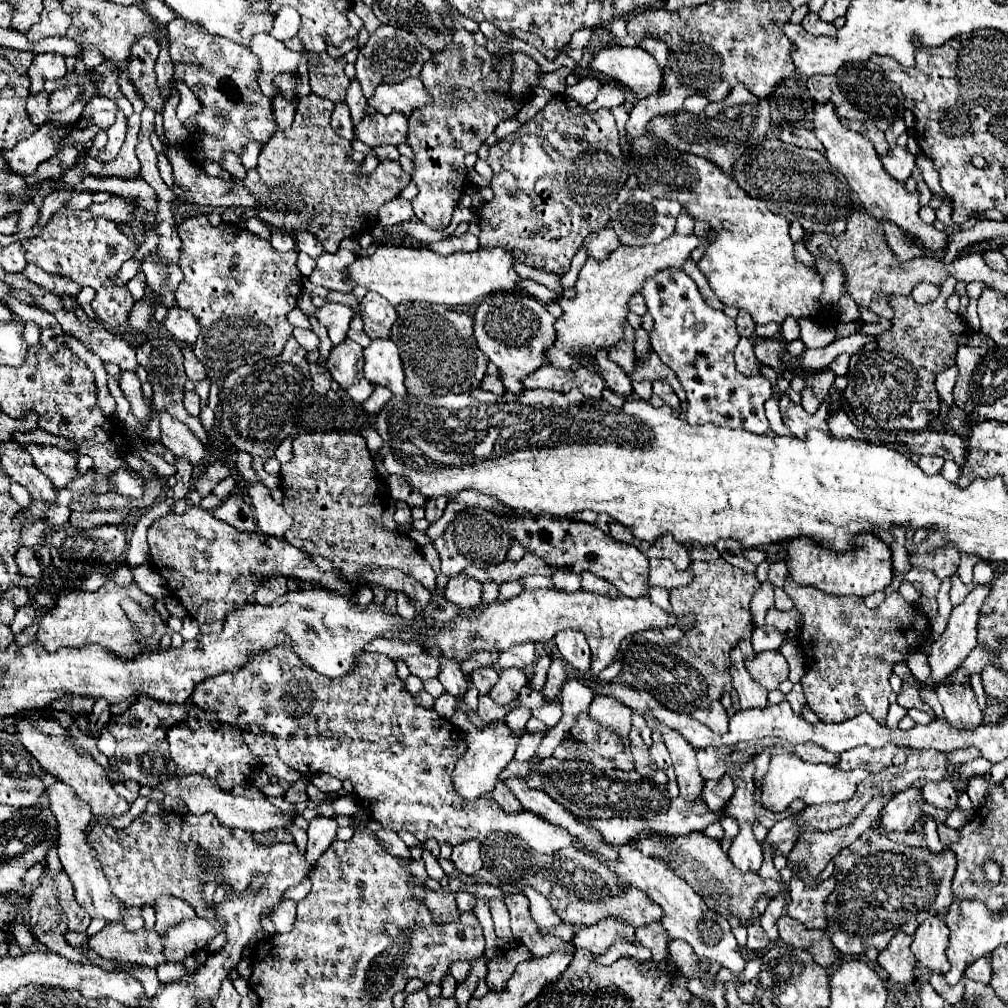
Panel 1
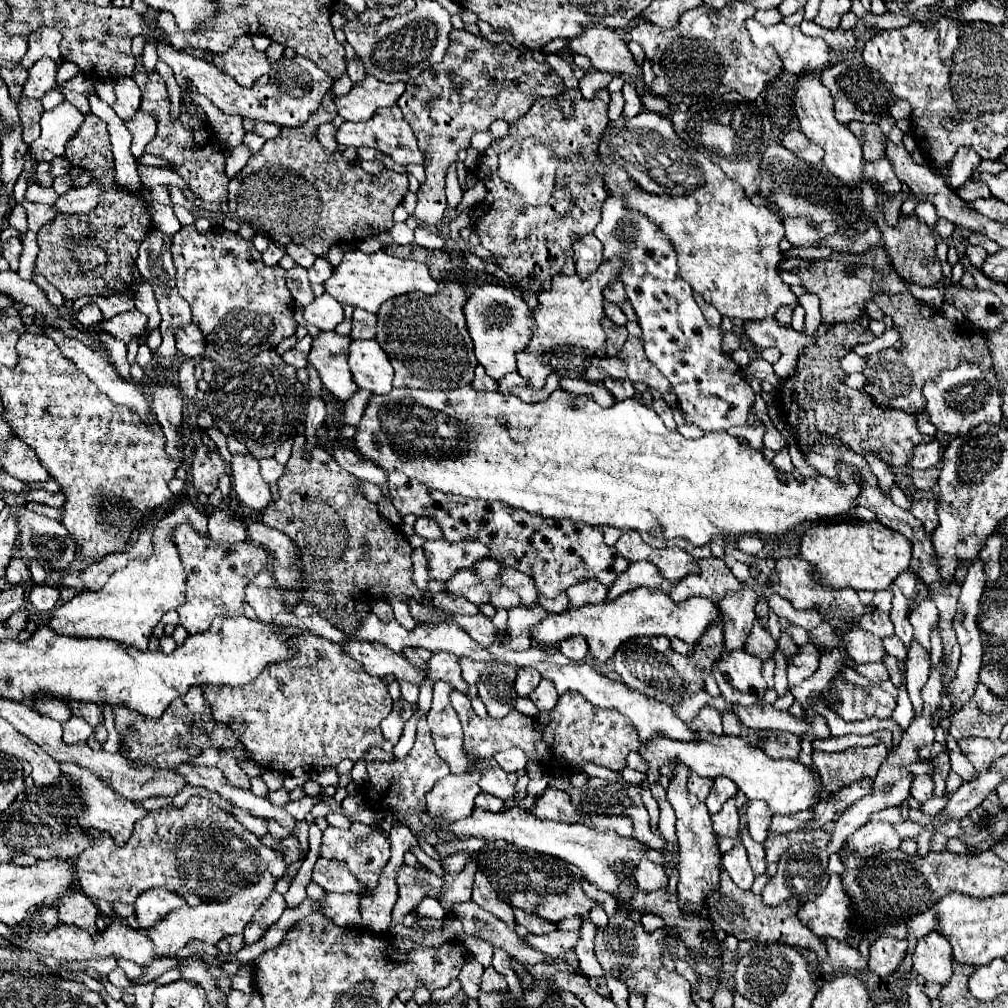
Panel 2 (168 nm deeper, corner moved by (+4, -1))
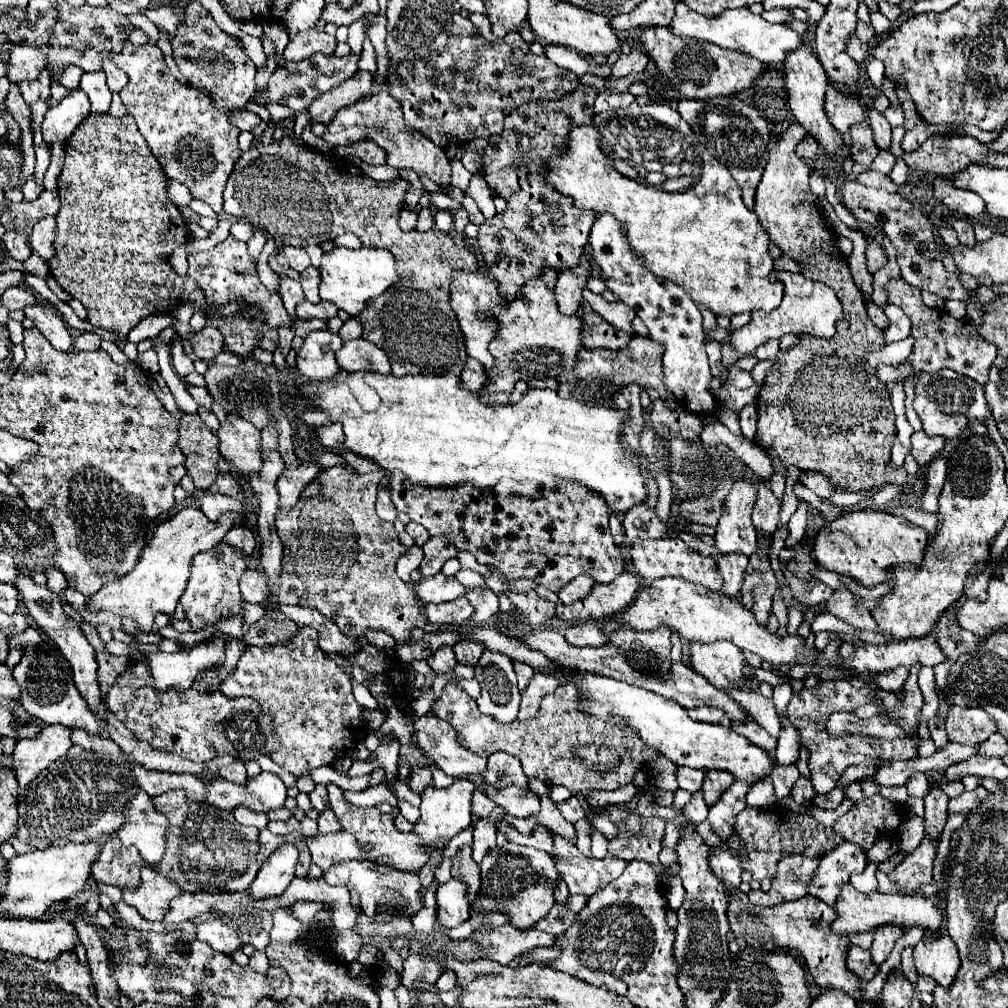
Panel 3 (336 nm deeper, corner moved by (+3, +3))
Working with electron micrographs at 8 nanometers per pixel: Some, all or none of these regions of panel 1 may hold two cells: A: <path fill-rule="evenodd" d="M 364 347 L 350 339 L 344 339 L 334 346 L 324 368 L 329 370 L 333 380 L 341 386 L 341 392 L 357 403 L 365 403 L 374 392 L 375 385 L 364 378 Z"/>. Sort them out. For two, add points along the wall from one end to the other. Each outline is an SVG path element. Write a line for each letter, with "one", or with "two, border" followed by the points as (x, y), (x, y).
A: one

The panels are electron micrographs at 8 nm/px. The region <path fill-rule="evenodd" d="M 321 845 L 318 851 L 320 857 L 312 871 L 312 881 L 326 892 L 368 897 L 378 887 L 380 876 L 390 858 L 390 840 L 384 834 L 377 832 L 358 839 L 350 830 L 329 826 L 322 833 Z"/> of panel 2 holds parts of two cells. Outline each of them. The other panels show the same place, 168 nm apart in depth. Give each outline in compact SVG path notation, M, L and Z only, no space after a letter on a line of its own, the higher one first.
M329 826L322 833L321 845L318 851L321 857L346 863L348 871L351 871L351 874L364 884L365 890L362 897L370 896L375 887L378 887L380 876L390 858L390 840L384 834L377 832L369 837L364 836L358 839L350 830Z
M319 857L312 871L312 881L319 884L326 892L357 894L362 896L365 890L355 875L348 871L347 864Z

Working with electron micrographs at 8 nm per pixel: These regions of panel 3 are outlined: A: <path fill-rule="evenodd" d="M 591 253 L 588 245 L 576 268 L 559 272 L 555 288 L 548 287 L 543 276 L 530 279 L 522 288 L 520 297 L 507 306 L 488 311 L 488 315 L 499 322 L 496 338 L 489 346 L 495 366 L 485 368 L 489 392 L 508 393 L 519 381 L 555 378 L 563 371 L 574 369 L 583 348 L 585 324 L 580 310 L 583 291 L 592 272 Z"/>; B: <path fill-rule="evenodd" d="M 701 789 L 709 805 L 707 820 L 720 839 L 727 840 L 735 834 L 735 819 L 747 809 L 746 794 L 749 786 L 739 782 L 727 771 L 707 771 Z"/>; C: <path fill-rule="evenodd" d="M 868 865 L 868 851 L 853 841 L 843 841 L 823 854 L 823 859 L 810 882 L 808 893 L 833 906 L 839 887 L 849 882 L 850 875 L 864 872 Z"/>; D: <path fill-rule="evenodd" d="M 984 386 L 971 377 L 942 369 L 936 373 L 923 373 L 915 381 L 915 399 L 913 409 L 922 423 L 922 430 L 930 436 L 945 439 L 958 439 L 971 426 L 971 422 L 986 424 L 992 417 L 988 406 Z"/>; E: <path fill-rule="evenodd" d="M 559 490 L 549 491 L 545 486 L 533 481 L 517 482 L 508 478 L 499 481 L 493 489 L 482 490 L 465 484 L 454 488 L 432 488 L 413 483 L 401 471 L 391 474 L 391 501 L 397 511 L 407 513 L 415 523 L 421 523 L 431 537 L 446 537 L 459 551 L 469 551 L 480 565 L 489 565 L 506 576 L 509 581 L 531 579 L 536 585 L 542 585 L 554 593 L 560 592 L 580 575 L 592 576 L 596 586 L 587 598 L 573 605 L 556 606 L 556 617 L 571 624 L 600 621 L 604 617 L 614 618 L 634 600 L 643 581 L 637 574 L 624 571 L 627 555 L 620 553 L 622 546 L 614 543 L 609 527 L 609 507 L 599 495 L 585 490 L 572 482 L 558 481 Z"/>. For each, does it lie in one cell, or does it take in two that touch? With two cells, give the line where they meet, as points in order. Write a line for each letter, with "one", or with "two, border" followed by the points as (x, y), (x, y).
A: two, border (555, 288), (554, 294), (557, 307), (562, 312), (572, 314), (579, 311)
B: two, border (735, 779), (719, 799), (709, 806)
C: one
D: one
E: two, border (624, 571), (609, 582), (599, 582), (597, 584)

